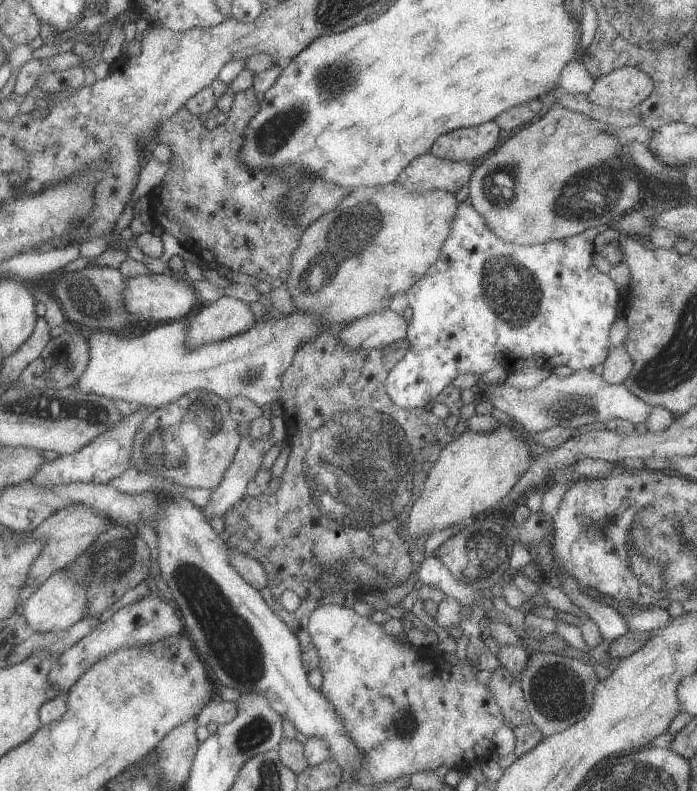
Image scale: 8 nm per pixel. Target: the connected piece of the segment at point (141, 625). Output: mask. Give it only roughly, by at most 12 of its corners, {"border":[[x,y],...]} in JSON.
{"border":[[154,594],[123,606],[56,659],[47,682],[67,694],[103,656],[184,631]]}

